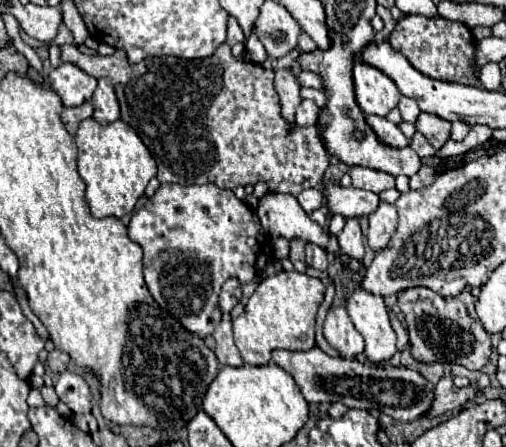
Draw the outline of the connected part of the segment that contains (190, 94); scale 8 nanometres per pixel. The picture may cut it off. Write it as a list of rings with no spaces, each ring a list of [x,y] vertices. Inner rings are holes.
[[[73,44],[61,46],[61,58],[65,62],[75,62],[91,76],[109,76],[113,80],[115,94],[121,104],[121,120],[125,120],[149,148],[157,162],[159,182],[213,182],[219,188],[233,190],[235,186],[247,186],[265,180],[269,190],[297,196],[301,190],[317,186],[329,168],[331,156],[319,138],[321,130],[317,126],[295,126],[295,130],[289,132],[287,122],[279,114],[281,106],[273,88],[273,70],[265,70],[253,62],[237,60],[227,44],[221,44],[213,56],[203,60],[163,56],[129,64],[125,50],[115,50],[113,56],[85,56]]]

